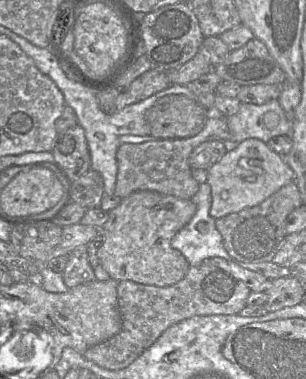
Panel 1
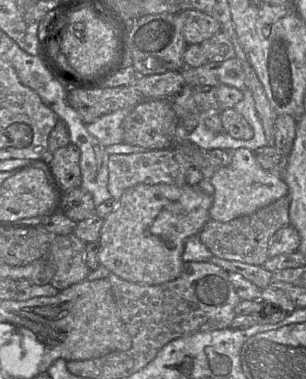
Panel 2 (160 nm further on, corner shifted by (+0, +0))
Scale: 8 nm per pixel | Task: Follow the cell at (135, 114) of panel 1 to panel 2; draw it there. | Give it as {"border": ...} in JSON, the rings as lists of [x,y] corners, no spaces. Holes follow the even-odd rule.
{"border":[[[134,107],[105,114],[86,125],[87,131],[104,146],[123,143],[122,122]]]}

